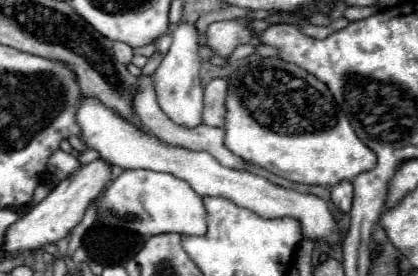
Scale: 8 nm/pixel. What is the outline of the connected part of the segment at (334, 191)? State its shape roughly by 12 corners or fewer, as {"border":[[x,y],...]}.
{"border":[[341,181],[331,187],[331,203],[337,213],[349,213],[353,185]]}

